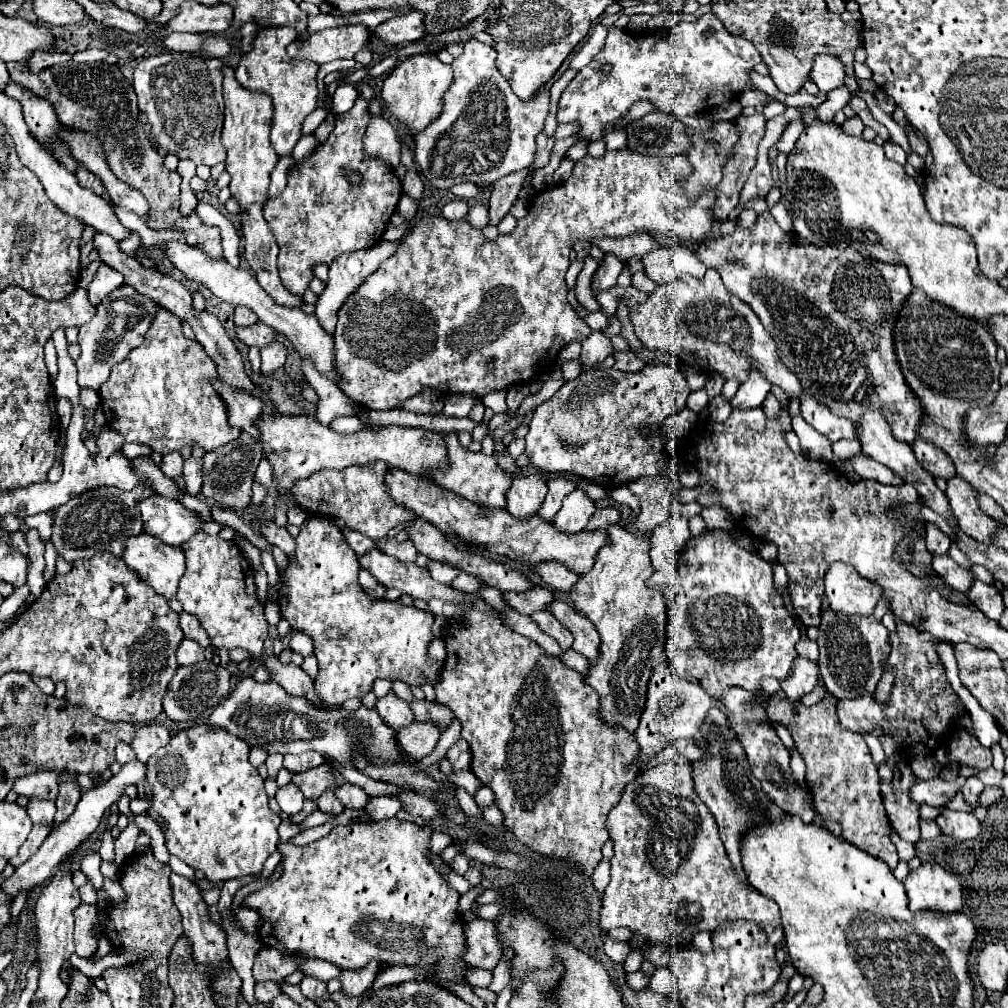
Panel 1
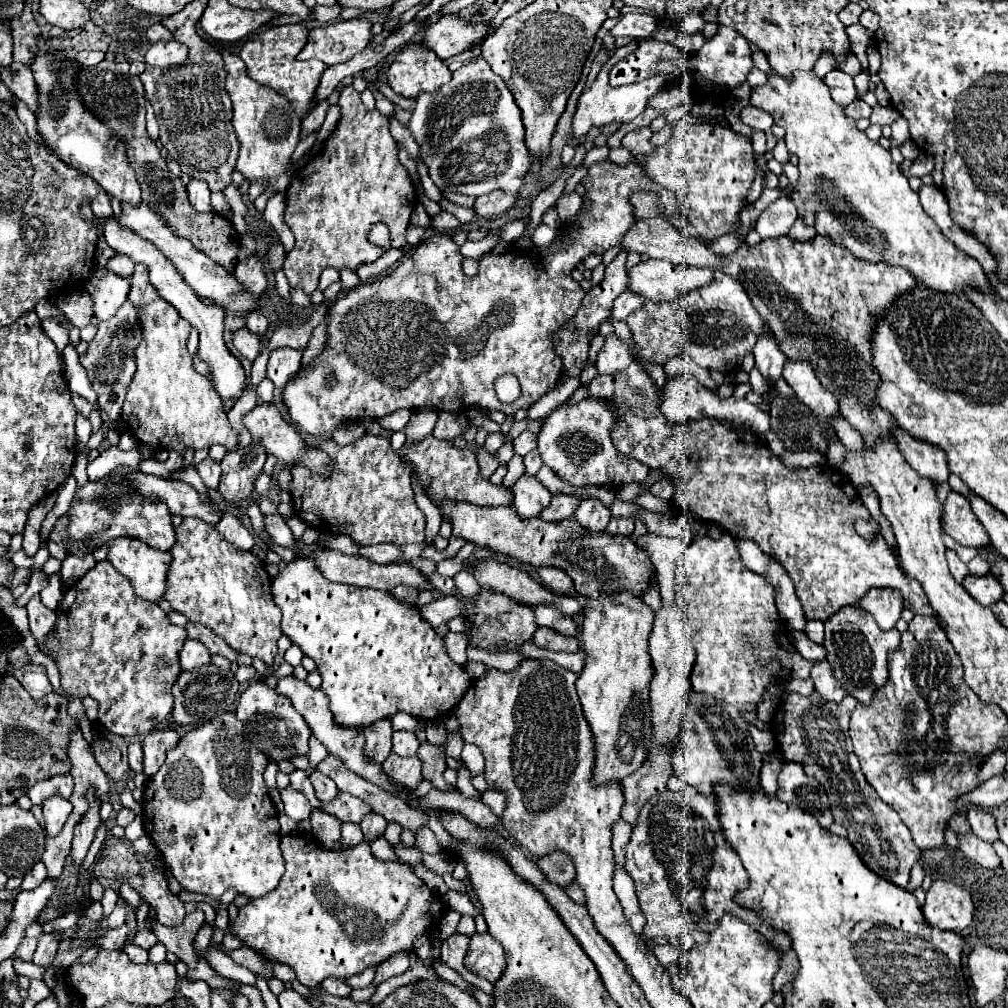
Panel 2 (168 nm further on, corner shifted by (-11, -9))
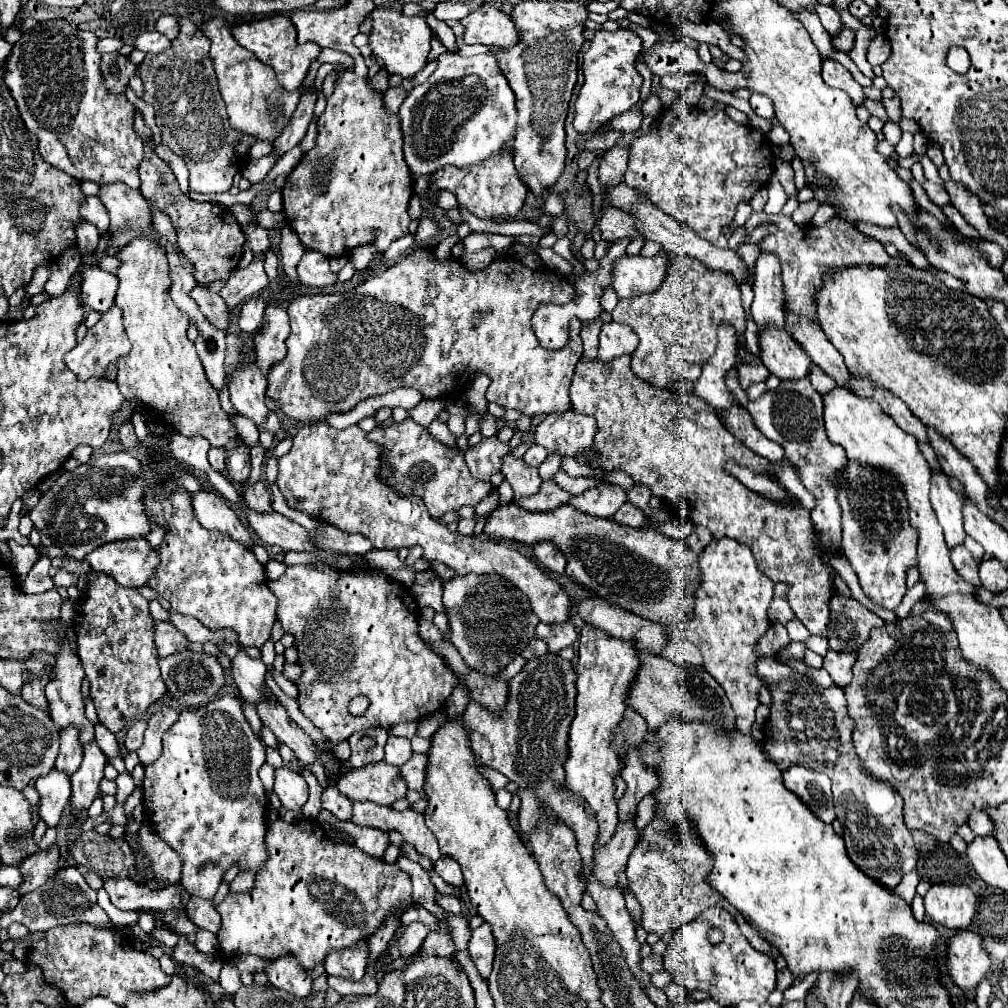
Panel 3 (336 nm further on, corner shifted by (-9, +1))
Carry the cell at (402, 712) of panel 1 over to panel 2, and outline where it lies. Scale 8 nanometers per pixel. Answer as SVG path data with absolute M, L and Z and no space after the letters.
M409 730L393 732L393 752L401 754L401 756L413 756L413 754L417 754L417 748L419 748L419 740L417 740L415 732L409 732Z

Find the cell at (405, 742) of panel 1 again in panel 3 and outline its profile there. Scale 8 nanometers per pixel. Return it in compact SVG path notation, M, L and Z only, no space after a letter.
M383 762L349 770L337 780L335 786L351 802L369 800L381 806L391 806L395 800L405 798L407 792L407 786L399 780L399 768L391 768Z

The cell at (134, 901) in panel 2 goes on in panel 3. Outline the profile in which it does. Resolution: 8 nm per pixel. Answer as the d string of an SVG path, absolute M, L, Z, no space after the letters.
M138 911L139 915L139 927L146 932L147 934L150 934L155 928L155 920L151 912L146 911Z

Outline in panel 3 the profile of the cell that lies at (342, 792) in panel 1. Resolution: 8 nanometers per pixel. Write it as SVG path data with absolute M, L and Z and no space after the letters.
M325 809L321 810L318 821L333 822L336 828L341 828L347 834L351 834L355 838L355 846L373 858L383 858L383 854L389 846L389 836L385 832L379 832L377 828L357 828L357 824L337 820L333 814Z

